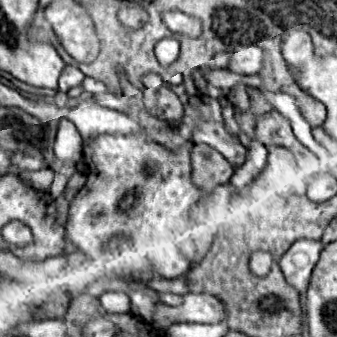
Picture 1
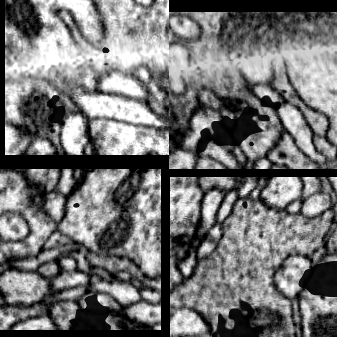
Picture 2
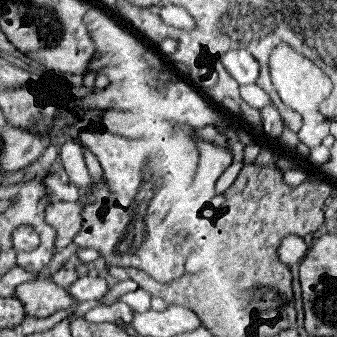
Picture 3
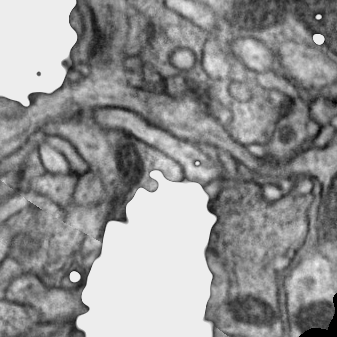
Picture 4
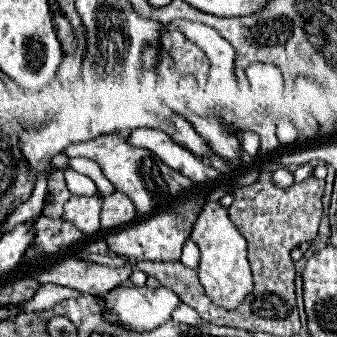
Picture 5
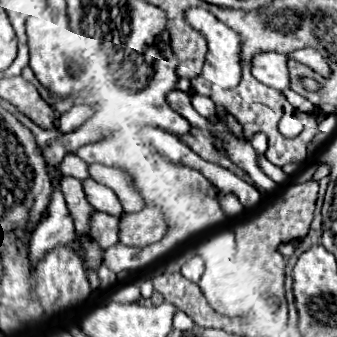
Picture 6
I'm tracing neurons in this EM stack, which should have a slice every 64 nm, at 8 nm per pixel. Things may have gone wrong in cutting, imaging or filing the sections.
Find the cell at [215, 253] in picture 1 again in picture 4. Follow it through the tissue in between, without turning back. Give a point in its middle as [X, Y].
[248, 233]

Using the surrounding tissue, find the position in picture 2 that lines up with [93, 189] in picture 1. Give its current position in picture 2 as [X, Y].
[88, 181]

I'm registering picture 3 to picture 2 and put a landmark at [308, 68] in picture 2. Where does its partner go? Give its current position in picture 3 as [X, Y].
[287, 68]

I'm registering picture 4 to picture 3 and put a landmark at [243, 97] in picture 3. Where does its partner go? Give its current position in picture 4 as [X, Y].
[250, 81]

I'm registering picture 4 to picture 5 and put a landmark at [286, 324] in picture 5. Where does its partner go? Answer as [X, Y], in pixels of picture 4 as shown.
[271, 331]

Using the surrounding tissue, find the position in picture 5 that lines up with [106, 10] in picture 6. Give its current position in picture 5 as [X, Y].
[112, 20]

